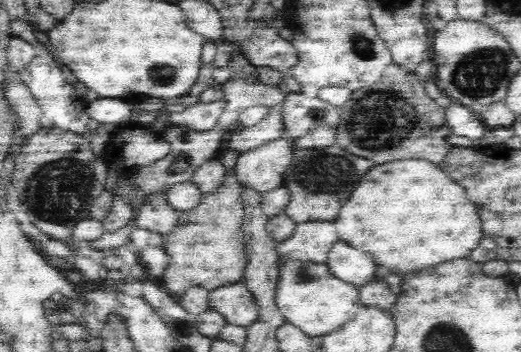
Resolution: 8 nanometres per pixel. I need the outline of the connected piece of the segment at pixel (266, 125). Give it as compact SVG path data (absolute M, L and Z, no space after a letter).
M292 93L284 94L282 104L266 106L266 114L258 124L244 127L241 131L234 130L223 142L221 153L225 150L236 150L239 153L254 150L263 144L273 143L285 138L285 102Z

